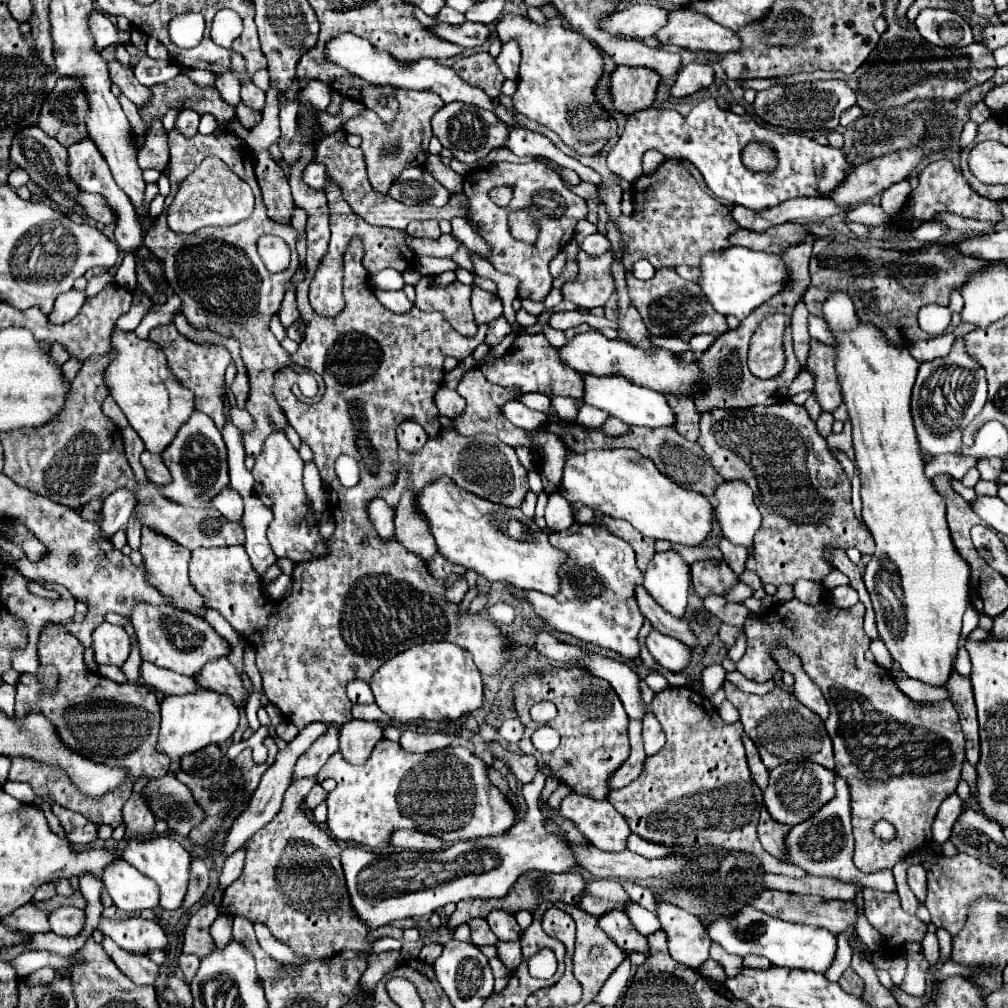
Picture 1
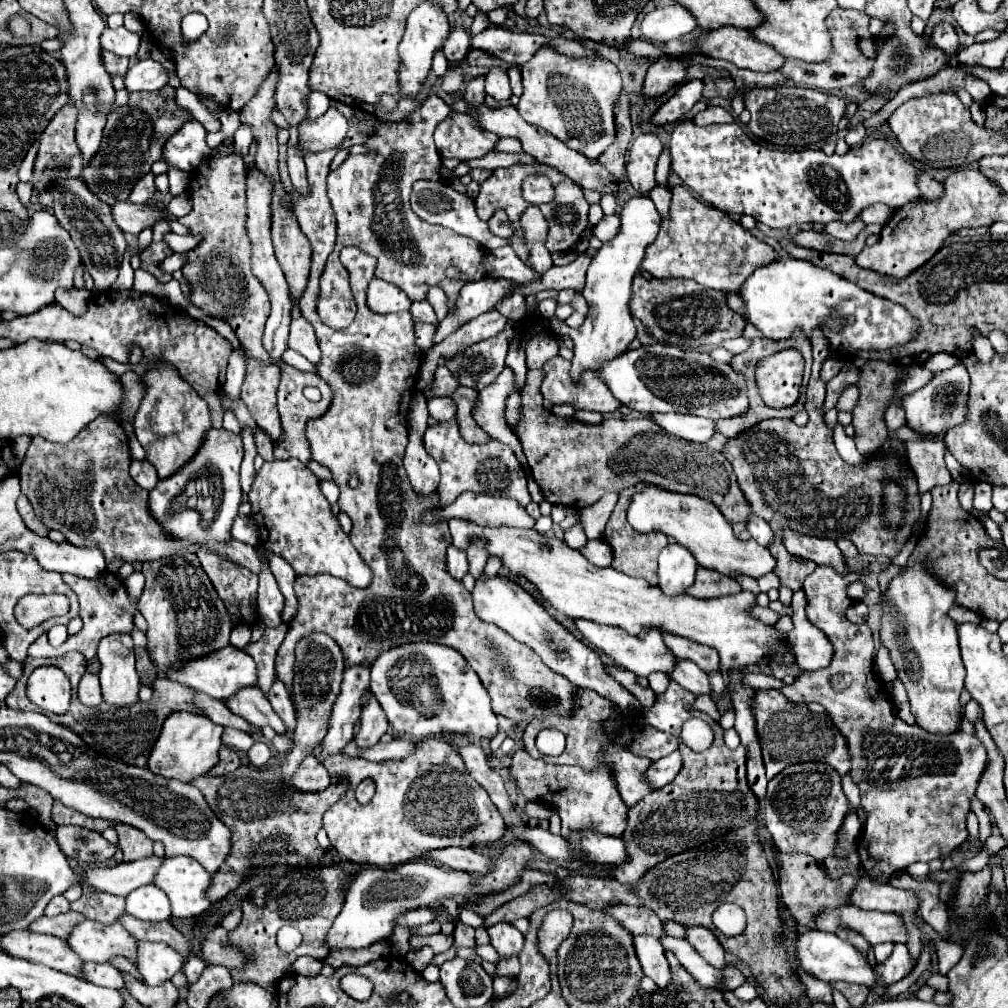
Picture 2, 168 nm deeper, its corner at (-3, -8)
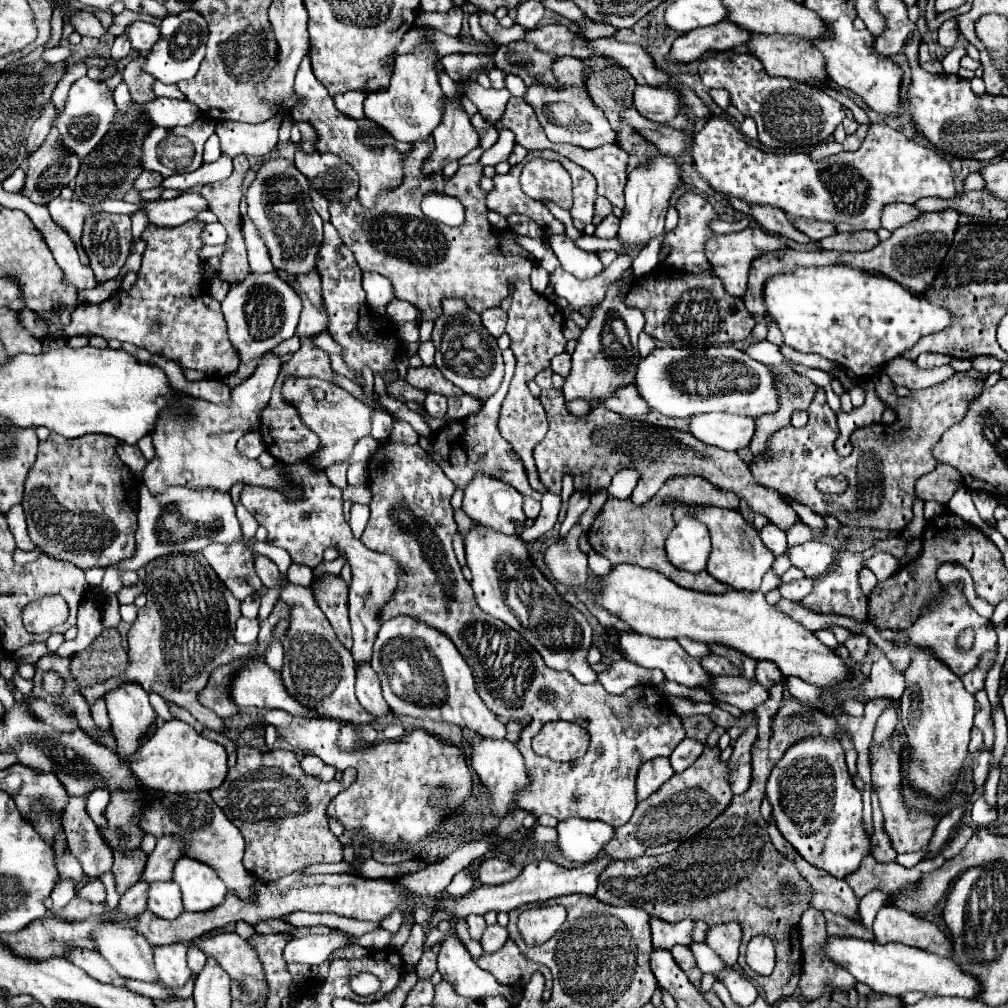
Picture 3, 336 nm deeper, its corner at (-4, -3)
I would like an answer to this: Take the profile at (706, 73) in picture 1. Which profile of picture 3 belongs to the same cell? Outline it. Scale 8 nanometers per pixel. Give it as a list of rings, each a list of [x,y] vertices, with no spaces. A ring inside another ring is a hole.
[[[636,86],[634,106],[636,110],[658,124],[668,124],[680,112],[682,100],[674,86]]]

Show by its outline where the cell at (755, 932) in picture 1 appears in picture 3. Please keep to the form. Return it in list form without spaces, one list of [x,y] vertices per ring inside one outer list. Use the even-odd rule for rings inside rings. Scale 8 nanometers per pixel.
[[[828,936],[824,944],[824,954],[834,964],[848,970],[858,982],[868,984],[876,992],[886,992],[892,996],[904,996],[910,990],[920,990],[936,996],[962,996],[962,998],[974,998],[980,992],[978,982],[964,974],[950,958],[934,956],[926,950],[918,950],[914,946],[890,942],[890,944],[878,944],[870,940],[860,938],[838,938]]]

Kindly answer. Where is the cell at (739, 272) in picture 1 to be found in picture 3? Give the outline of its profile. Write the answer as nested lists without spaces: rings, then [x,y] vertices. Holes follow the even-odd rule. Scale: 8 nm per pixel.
[[[798,266],[794,272],[776,274],[764,282],[762,300],[766,314],[774,318],[788,346],[804,354],[820,354],[822,358],[852,370],[858,378],[874,376],[874,372],[878,372],[876,368],[912,348],[922,336],[940,332],[950,324],[950,312],[942,306],[912,296],[906,288],[888,278],[868,276],[848,266]]]

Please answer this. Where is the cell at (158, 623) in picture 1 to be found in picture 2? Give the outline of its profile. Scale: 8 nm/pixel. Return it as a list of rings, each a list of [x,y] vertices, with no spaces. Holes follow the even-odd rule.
[[[225,647],[209,657],[193,659],[193,663],[185,663],[179,671],[171,671],[167,677],[171,681],[179,681],[183,685],[193,687],[195,691],[207,693],[213,699],[227,701],[229,697],[233,697],[237,691],[245,687],[257,687],[257,663],[245,651],[237,647]]]

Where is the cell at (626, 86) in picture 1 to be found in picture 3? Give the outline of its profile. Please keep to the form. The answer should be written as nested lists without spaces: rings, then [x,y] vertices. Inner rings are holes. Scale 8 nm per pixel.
[[[718,22],[714,26],[696,28],[678,36],[666,58],[670,64],[684,66],[698,60],[710,50],[732,50],[736,46],[742,46],[742,42],[746,42],[746,30],[734,26],[732,22]]]

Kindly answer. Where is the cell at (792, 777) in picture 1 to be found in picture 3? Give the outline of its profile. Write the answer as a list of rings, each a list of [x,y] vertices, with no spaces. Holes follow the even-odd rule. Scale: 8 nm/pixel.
[[[806,738],[792,746],[772,768],[766,784],[766,798],[782,836],[810,864],[836,878],[854,872],[870,854],[870,838],[862,828],[862,796],[848,778],[844,748],[840,742]]]

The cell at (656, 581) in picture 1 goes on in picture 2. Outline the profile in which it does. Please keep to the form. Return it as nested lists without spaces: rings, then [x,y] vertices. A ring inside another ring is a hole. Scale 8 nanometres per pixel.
[[[669,543],[659,555],[659,587],[665,595],[681,595],[695,581],[697,559],[679,543]]]

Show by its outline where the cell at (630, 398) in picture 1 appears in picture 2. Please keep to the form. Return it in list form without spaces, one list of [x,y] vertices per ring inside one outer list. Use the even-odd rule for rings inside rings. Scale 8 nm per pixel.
[[[667,413],[667,415],[649,415],[655,423],[659,423],[669,435],[675,435],[693,443],[707,443],[715,435],[715,421],[695,415]]]

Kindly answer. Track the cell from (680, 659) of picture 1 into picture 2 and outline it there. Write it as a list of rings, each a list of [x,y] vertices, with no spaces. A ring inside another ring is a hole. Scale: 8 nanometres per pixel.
[[[677,661],[677,667],[671,673],[671,679],[677,681],[681,687],[691,691],[693,695],[709,695],[711,683],[707,679],[707,673],[703,673],[699,667],[695,667],[689,661]]]

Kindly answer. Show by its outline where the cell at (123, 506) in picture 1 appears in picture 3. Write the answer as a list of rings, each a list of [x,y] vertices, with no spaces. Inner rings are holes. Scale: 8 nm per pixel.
[[[100,566],[88,568],[88,570],[86,570],[86,582],[88,582],[92,588],[98,588],[100,582],[102,582],[102,578],[104,578],[104,572],[106,572],[106,568],[100,568]]]

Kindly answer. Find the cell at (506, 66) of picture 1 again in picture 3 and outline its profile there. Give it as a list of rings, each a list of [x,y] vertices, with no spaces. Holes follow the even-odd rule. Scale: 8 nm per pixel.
[[[508,74],[508,76],[506,76],[506,88],[510,90],[510,94],[512,94],[512,96],[522,96],[522,94],[526,92],[526,84],[522,82],[522,78],[512,76],[512,74]]]

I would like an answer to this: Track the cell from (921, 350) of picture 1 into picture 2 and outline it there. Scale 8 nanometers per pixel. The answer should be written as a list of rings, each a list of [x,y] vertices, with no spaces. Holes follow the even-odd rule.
[[[937,353],[937,355],[933,355],[933,357],[929,357],[929,359],[927,359],[925,367],[927,367],[929,371],[937,373],[937,371],[951,369],[957,361],[959,361],[959,359],[957,359],[957,357],[953,357],[953,355],[949,355],[949,353]]]

